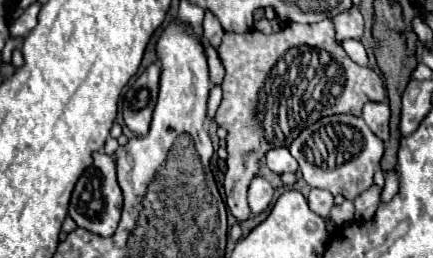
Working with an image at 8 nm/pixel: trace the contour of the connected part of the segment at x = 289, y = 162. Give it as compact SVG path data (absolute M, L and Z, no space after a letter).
M281 146L281 148L273 148L267 152L267 166L269 170L273 170L275 174L285 174L285 172L297 172L299 170L299 164L297 160L291 156L289 148L287 146Z

